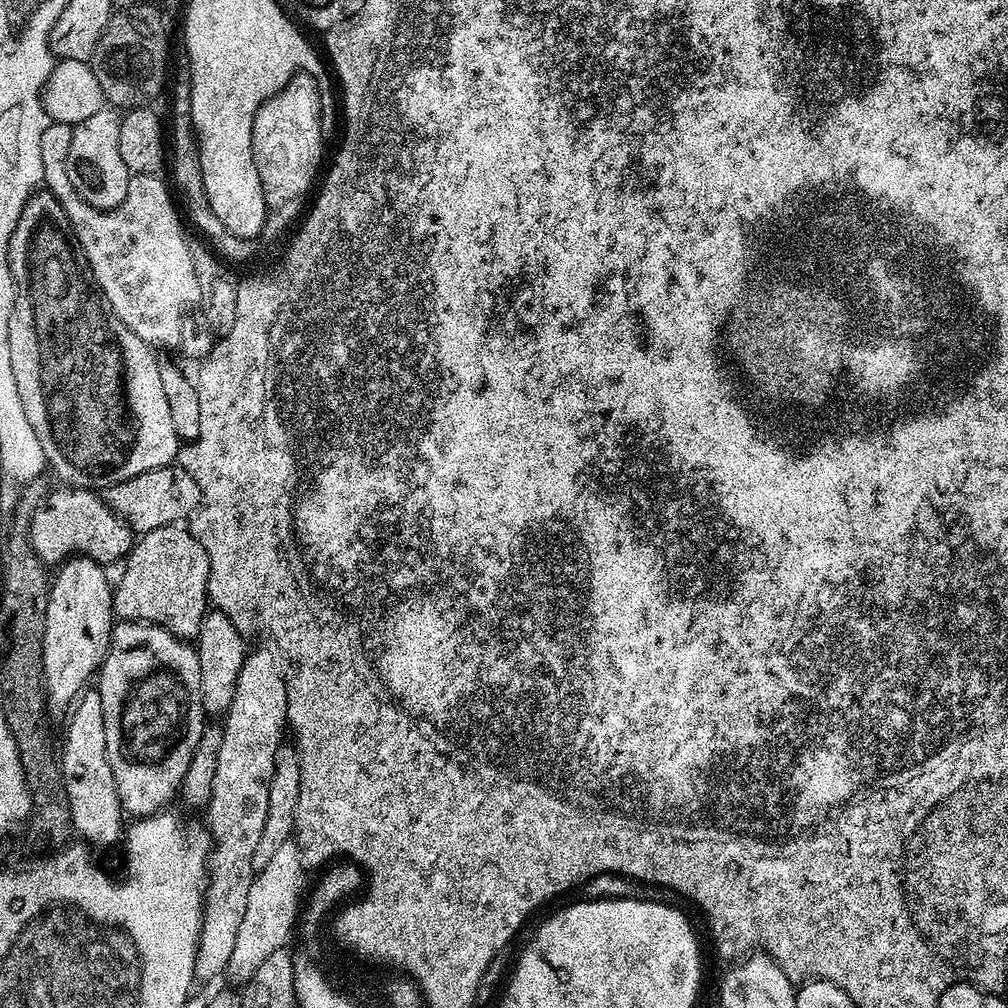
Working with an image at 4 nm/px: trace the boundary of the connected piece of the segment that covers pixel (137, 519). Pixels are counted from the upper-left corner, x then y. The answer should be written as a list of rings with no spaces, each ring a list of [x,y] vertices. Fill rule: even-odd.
[[[179,466],[150,470],[146,474],[126,478],[126,482],[118,482],[106,489],[106,499],[108,506],[113,508],[116,515],[125,520],[136,534],[183,521],[183,516],[191,517],[202,504],[198,482],[194,482],[190,473]]]

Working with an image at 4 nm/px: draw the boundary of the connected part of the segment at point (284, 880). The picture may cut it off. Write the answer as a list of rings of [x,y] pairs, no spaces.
[[[292,842],[278,846],[274,858],[267,863],[266,868],[253,875],[250,895],[246,898],[246,915],[242,918],[234,951],[230,953],[230,962],[224,971],[226,980],[236,984],[232,986],[243,986],[272,951],[288,944],[288,935],[291,932],[293,935],[302,911],[302,897],[306,892],[304,875],[304,863]]]

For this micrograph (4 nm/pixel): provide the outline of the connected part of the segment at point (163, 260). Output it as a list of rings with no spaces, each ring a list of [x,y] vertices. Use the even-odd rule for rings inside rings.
[[[50,122],[42,134],[42,170],[43,183],[47,191],[53,192],[68,219],[68,226],[79,251],[82,253],[88,271],[91,272],[96,287],[103,294],[104,300],[142,342],[151,344],[153,349],[175,349],[179,345],[179,334],[184,318],[199,305],[200,287],[198,274],[194,270],[194,258],[190,258],[189,237],[184,236],[180,225],[180,216],[176,213],[176,204],[168,193],[168,188],[159,179],[159,175],[129,175],[126,198],[117,208],[101,210],[90,206],[70,186],[70,178],[64,173],[64,163],[68,157],[68,138],[72,135],[73,125]]]

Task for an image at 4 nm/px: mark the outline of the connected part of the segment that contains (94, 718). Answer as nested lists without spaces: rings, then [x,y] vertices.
[[[99,691],[81,692],[72,705],[68,718],[68,725],[64,728],[64,745],[59,745],[58,748],[58,759],[69,798],[72,827],[75,835],[85,836],[80,838],[89,845],[97,844],[100,848],[108,848],[119,840],[121,843],[126,832],[126,813],[120,807],[118,786],[114,786],[114,770],[110,770],[106,754],[106,722],[102,715]]]

